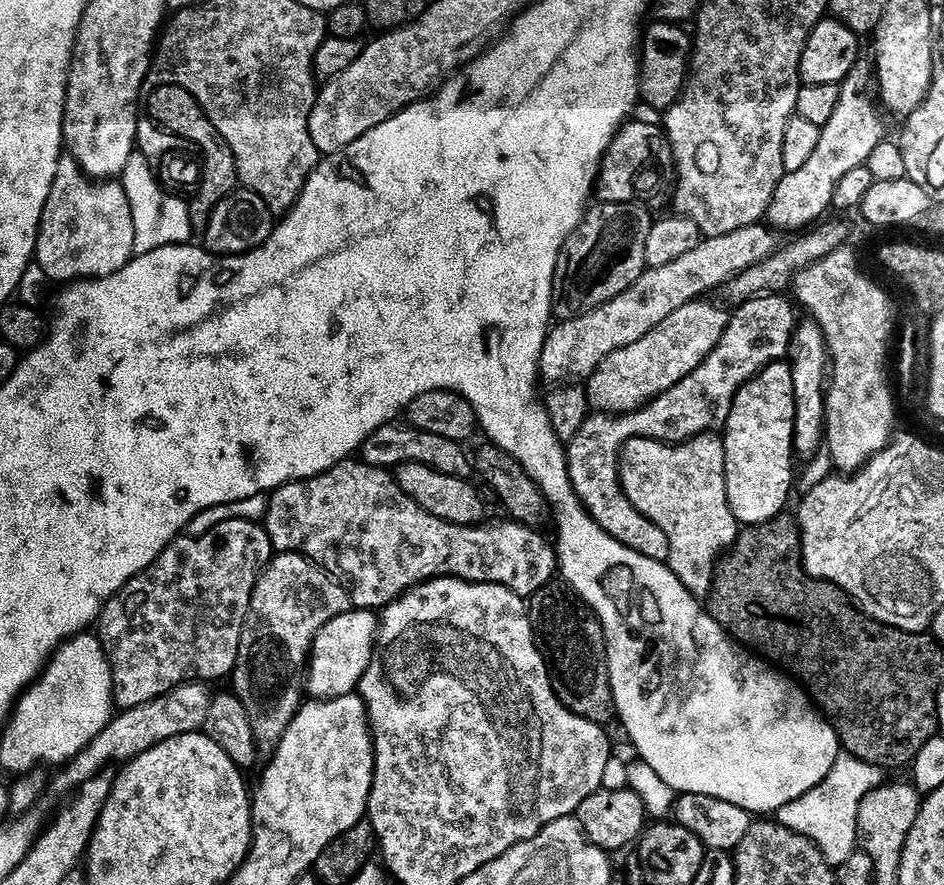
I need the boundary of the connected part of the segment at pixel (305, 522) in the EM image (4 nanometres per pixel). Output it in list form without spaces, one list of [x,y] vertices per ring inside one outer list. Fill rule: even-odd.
[[[356,458],[336,464],[320,476],[283,484],[271,493],[269,500],[272,501],[268,504],[268,517],[263,517],[262,523],[268,529],[273,549],[277,553],[298,552],[307,556],[348,591],[353,605],[360,610],[383,610],[419,584],[441,578],[470,580],[474,584],[497,584],[514,594],[532,598],[549,587],[555,581],[552,579],[558,576],[553,541],[527,528],[524,525],[527,523],[488,522],[483,526],[467,528],[442,522],[442,518],[434,518],[434,514],[422,510],[414,498],[407,496],[391,471],[375,468]]]

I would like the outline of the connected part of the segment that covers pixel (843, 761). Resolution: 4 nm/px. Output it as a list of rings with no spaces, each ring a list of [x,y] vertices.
[[[841,751],[836,770],[827,775],[823,786],[809,793],[806,802],[780,807],[775,813],[775,821],[816,842],[828,864],[839,868],[857,851],[859,836],[857,834],[858,814],[861,802],[868,793],[881,787],[885,780],[883,771],[868,763],[854,758],[849,752]]]

